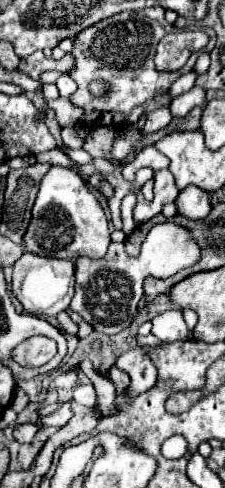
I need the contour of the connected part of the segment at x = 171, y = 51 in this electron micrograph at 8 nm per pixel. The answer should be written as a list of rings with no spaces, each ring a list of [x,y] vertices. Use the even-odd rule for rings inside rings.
[[[179,31],[167,33],[155,53],[155,67],[159,71],[177,71],[185,65],[193,51],[199,51],[207,45],[209,37],[203,31]]]

